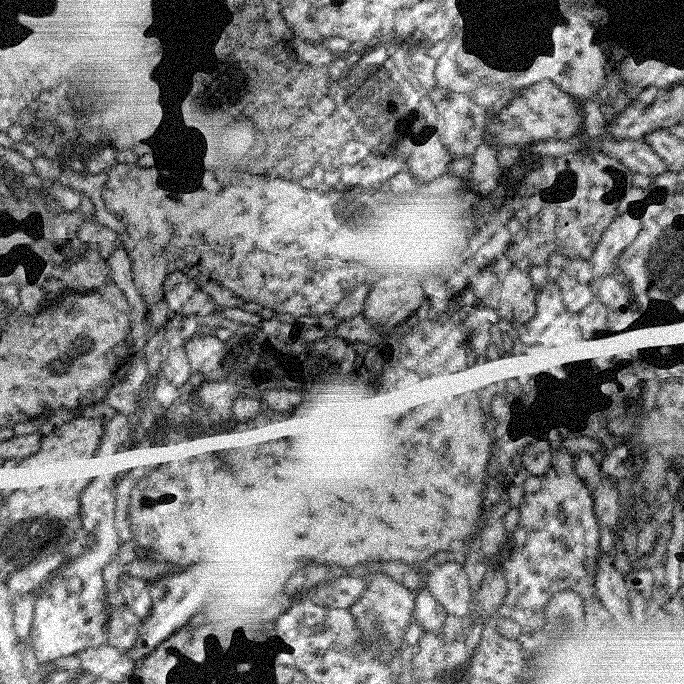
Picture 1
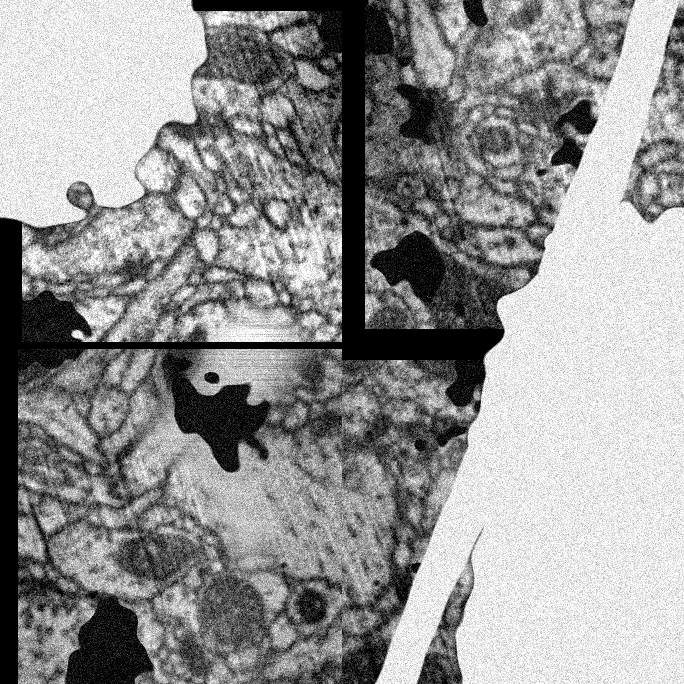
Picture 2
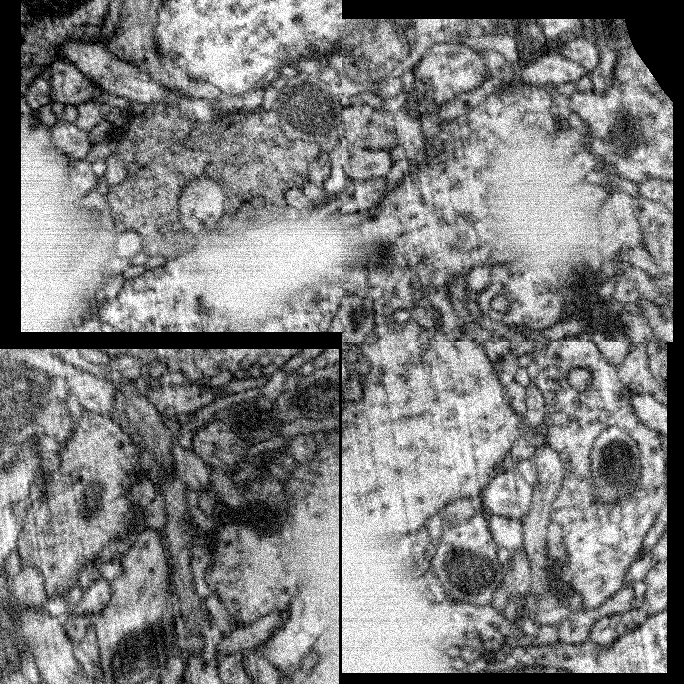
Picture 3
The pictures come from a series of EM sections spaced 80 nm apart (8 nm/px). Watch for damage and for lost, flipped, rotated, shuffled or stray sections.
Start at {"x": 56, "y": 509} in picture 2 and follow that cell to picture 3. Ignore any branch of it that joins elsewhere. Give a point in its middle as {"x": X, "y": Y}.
{"x": 262, "y": 672}

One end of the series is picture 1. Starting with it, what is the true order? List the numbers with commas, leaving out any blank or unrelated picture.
1, 3, 2

